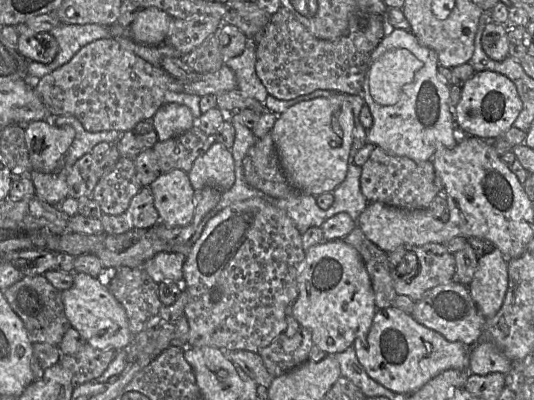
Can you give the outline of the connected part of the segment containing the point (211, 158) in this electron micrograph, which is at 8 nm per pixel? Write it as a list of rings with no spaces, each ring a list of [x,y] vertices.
[[[215,142],[194,161],[187,174],[195,191],[211,186],[226,192],[235,181],[234,160],[231,151]]]

